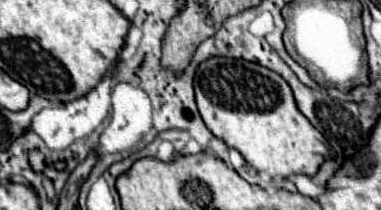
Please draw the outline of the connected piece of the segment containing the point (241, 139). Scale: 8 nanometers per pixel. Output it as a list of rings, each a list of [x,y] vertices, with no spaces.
[[[224,56],[208,58],[196,70],[194,92],[196,92],[196,104],[200,116],[204,124],[210,128],[210,132],[220,140],[224,140],[226,146],[236,148],[248,160],[248,164],[252,164],[258,172],[266,172],[270,176],[282,176],[282,178],[290,174],[314,176],[318,166],[328,158],[326,138],[322,138],[322,134],[314,130],[314,126],[306,120],[306,116],[296,108],[288,82],[280,74],[260,64],[242,58],[224,58]]]

